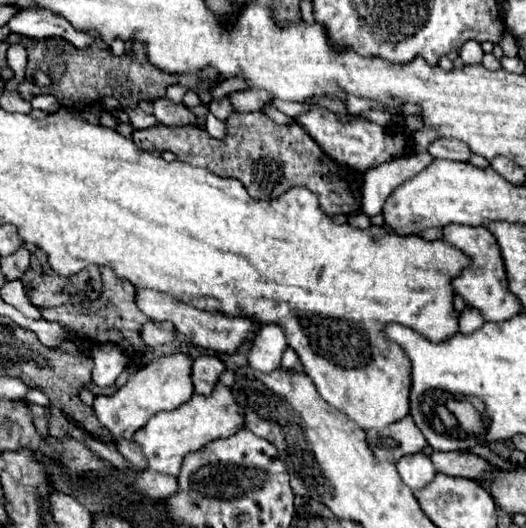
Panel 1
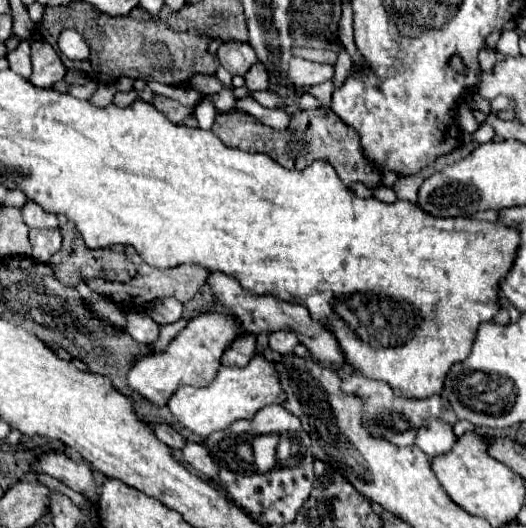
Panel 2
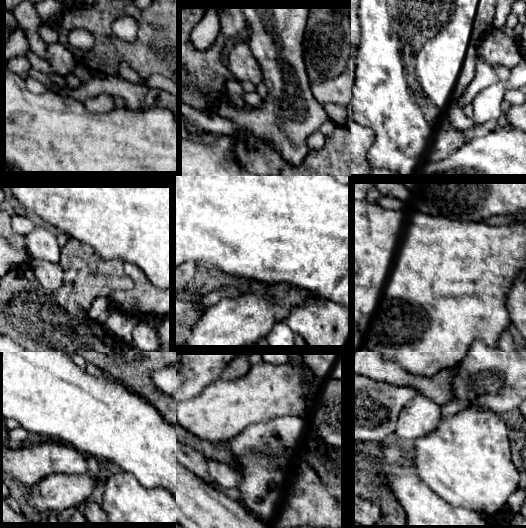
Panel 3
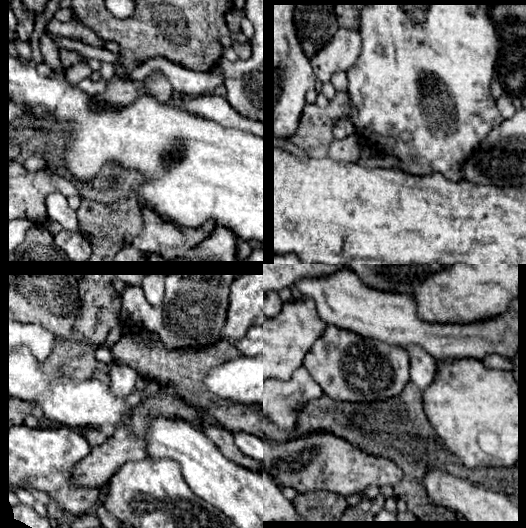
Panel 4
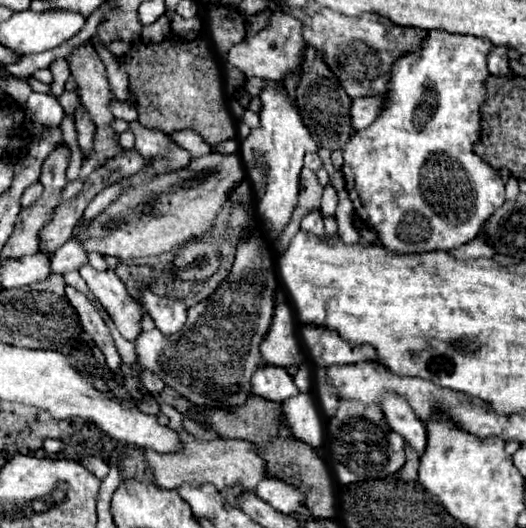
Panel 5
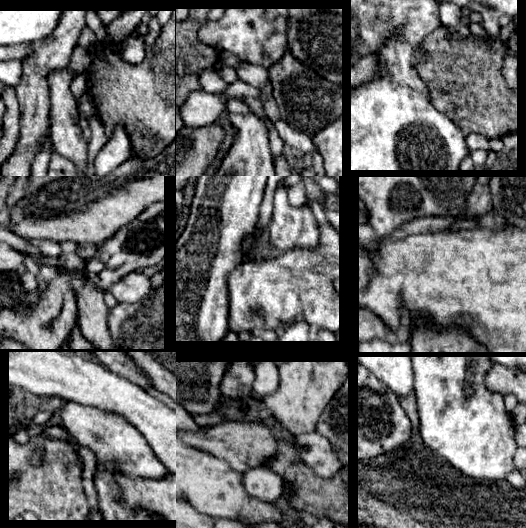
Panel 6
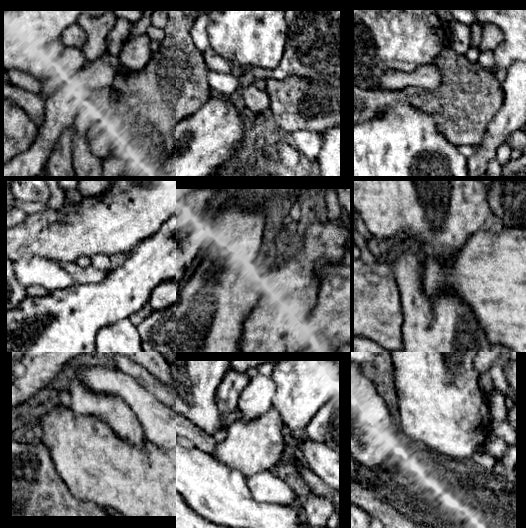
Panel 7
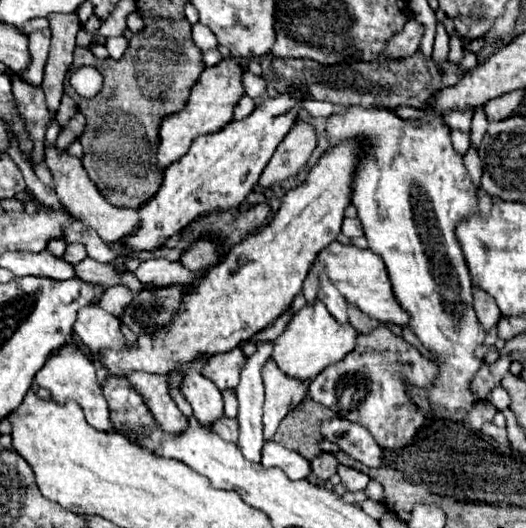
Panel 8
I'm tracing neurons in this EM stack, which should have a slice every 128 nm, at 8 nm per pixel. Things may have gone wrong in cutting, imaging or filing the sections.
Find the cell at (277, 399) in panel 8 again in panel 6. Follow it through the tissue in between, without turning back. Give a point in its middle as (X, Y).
(244, 446)

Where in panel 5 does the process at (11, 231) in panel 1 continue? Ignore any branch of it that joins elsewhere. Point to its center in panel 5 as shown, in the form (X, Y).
(108, 289)

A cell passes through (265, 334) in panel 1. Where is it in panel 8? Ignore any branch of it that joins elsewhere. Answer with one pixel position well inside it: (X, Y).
(251, 392)

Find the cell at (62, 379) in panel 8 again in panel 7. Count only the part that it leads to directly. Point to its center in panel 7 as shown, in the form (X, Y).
(123, 420)

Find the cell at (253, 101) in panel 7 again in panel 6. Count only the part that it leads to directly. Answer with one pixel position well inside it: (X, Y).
(237, 89)

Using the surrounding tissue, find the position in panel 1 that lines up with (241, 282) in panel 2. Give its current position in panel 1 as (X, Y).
(212, 308)

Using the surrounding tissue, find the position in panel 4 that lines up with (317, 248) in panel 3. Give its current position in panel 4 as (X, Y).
(322, 219)

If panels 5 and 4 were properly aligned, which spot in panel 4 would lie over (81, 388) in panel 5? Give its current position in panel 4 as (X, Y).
(72, 353)

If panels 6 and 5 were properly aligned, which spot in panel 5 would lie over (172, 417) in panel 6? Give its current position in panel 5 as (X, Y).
(191, 445)

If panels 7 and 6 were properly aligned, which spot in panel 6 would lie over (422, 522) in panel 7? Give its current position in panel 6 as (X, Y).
(436, 523)

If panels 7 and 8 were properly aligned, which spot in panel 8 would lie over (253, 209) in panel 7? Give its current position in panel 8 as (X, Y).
(238, 183)

